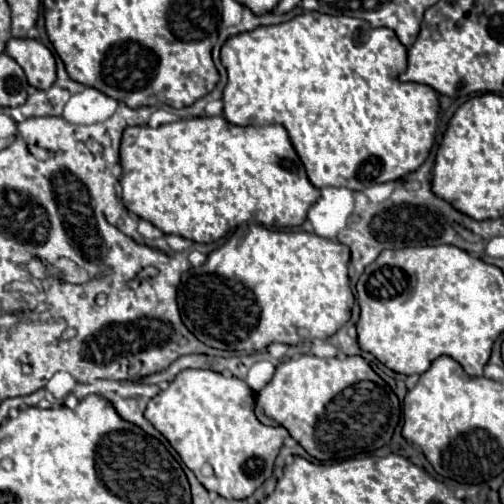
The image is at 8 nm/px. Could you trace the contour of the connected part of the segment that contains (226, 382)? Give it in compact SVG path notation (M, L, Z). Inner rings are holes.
M205 369L181 371L165 391L151 399L145 415L153 423L153 427L171 443L171 447L179 453L183 463L197 475L199 483L207 491L215 491L221 497L233 501L251 497L253 491L261 487L265 479L271 477L273 463L279 455L285 437L289 435L285 427L267 427L255 417L255 393L245 381L237 377L223 377L221 373ZM205 463L213 467L213 477L205 477L201 473L201 467Z

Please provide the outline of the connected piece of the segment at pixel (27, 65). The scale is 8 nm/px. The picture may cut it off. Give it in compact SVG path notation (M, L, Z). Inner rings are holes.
M9 39L7 55L11 55L25 71L27 81L37 89L49 89L55 81L55 57L53 53L35 39Z

